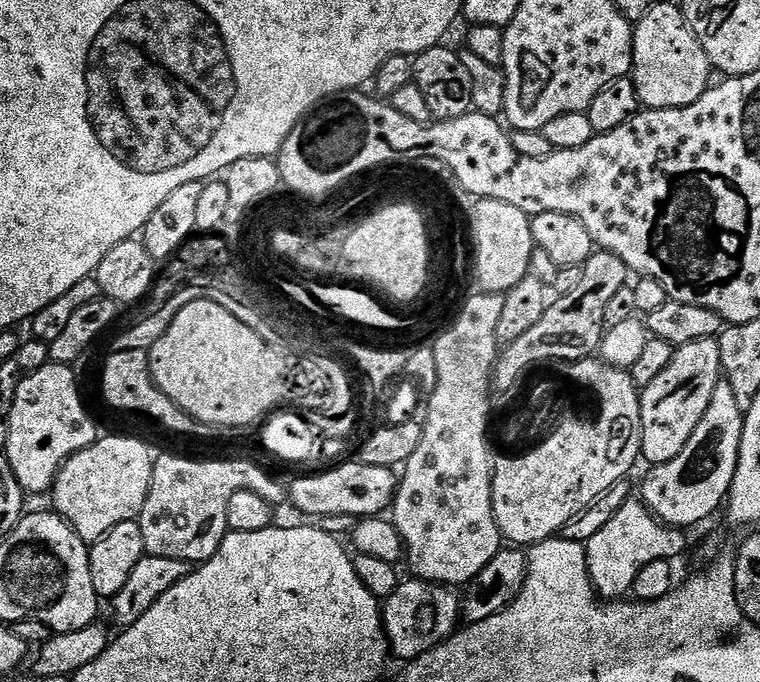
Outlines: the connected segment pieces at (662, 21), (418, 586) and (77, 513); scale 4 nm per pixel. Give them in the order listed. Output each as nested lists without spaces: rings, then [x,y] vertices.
[[[653,3],[646,14],[635,21],[632,34],[632,70],[630,73],[638,98],[645,109],[685,108],[710,86],[708,80],[714,76],[714,69],[708,60],[706,50],[692,33],[684,13],[675,3]]]
[[[415,578],[401,582],[398,590],[394,590],[394,594],[390,594],[390,598],[382,604],[384,633],[391,655],[403,662],[411,662],[437,648],[443,640],[450,639],[462,620],[460,602],[461,597],[443,584]]]
[[[101,435],[89,448],[74,454],[60,468],[50,493],[50,499],[56,503],[55,511],[84,539],[85,544],[90,546],[95,540],[114,530],[118,522],[130,522],[139,517],[146,502],[146,494],[150,490],[153,459],[154,452],[132,436]]]

